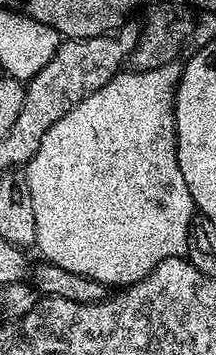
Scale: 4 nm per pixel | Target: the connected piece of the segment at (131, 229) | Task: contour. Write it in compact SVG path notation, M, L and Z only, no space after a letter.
M180 63L165 64L155 70L135 72L122 70L99 90L95 90L83 102L79 102L51 130L45 132L39 150L29 159L27 179L31 190L31 206L35 206L35 230L37 231L36 247L41 248L40 255L46 260L55 262L55 266L63 266L79 276L91 278L106 286L124 286L134 284L143 279L159 262L167 258L185 256L189 250L189 224L195 215L195 205L187 190L187 182L183 178L183 170L179 168L177 157L177 127L173 121L173 99L177 96L177 83L181 81Z

